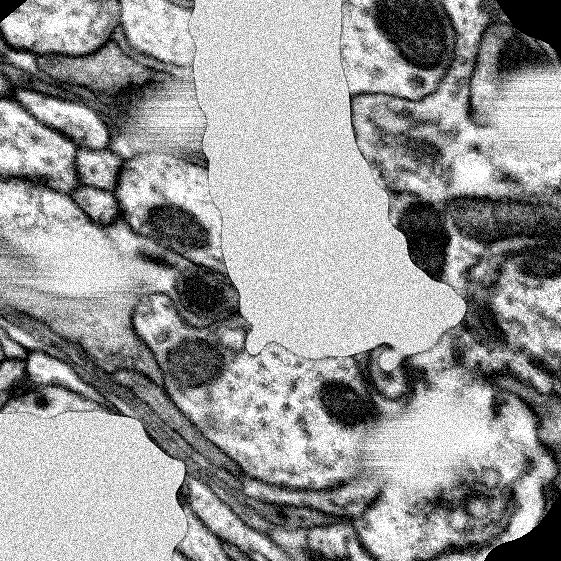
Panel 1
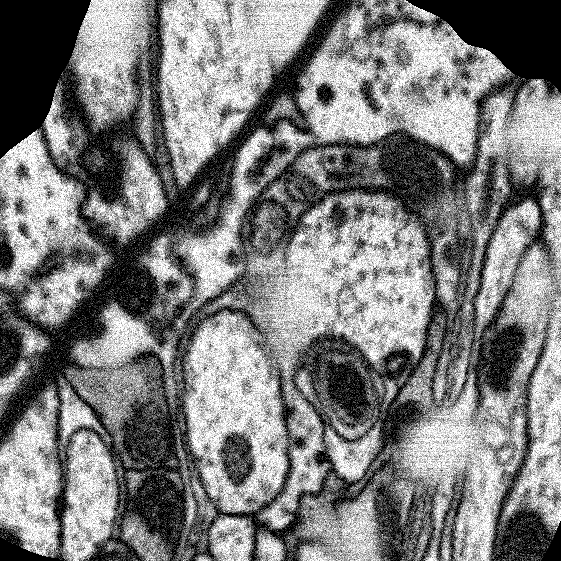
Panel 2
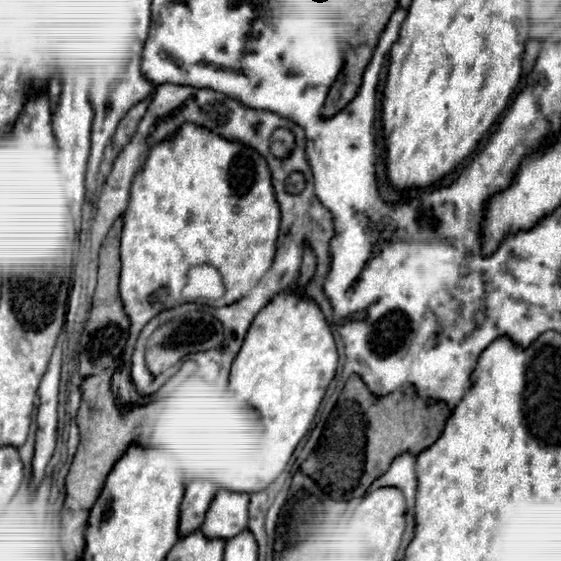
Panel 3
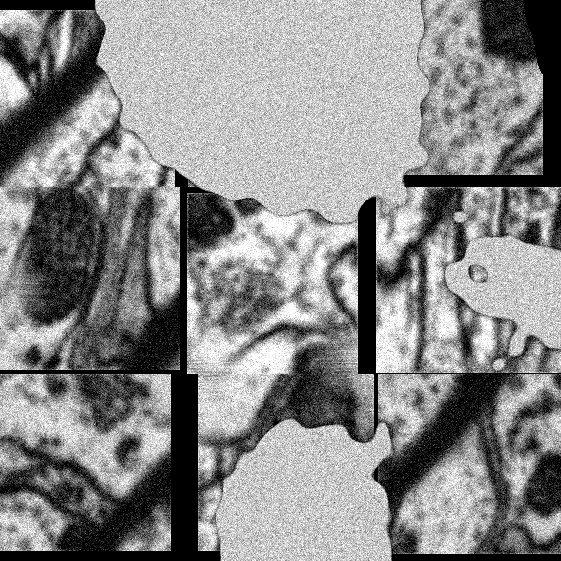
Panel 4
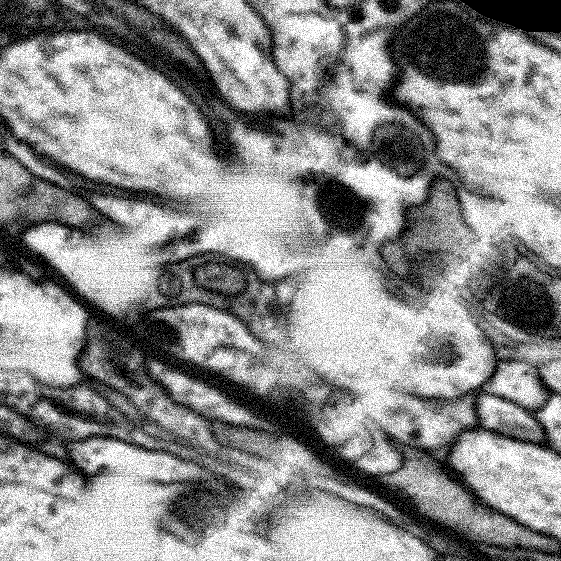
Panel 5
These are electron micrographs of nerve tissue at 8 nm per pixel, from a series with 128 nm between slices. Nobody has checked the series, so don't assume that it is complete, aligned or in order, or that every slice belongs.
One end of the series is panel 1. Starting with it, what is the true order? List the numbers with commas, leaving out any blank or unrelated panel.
1, 4, 3, 5, 2

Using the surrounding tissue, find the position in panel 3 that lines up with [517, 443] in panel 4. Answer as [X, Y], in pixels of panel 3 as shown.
[360, 288]

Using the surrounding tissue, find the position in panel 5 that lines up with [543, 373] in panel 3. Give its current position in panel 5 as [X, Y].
[401, 53]

